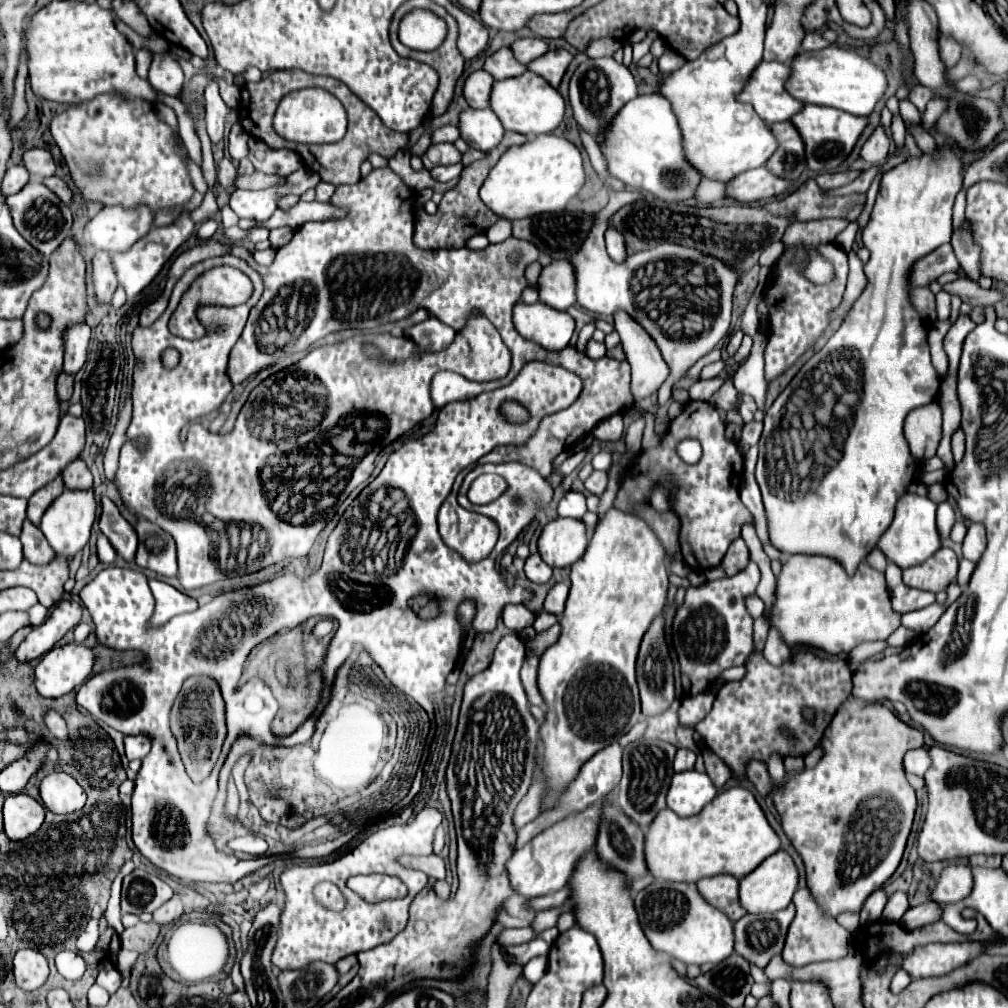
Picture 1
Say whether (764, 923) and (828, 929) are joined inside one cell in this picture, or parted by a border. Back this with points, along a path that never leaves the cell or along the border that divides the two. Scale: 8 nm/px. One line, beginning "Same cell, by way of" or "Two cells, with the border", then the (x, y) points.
Two cells, with the border (782, 953), (789, 926), (795, 919), (796, 914), (796, 906), (792, 903)

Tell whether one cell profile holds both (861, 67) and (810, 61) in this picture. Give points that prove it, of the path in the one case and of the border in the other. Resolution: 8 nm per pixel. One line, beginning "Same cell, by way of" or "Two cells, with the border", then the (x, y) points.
Same cell, by way of (832, 81)

